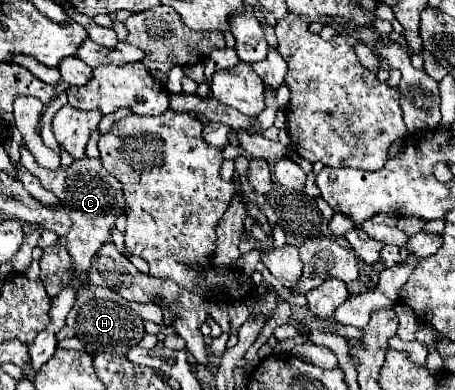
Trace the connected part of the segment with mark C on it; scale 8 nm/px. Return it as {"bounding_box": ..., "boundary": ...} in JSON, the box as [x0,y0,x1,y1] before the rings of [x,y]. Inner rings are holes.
{"bounding_box":[21,145,127,371],"boundary":[[[21,145],[21,165],[25,165],[33,175],[37,175],[37,179],[41,181],[41,185],[53,193],[59,201],[61,201],[61,209],[65,213],[69,213],[73,225],[71,225],[71,233],[67,233],[65,237],[61,237],[57,243],[63,245],[67,249],[67,253],[71,255],[73,259],[73,283],[65,285],[61,289],[61,293],[57,293],[57,297],[51,299],[51,309],[49,309],[49,317],[51,317],[51,323],[47,325],[45,331],[41,331],[33,345],[29,345],[29,355],[31,355],[31,365],[35,371],[39,371],[39,367],[49,361],[55,353],[55,347],[57,347],[57,339],[55,339],[55,333],[65,327],[65,317],[69,313],[69,309],[73,307],[73,301],[77,297],[77,291],[81,285],[89,285],[89,271],[91,271],[91,263],[93,263],[93,257],[97,255],[97,251],[101,249],[101,245],[109,243],[111,241],[111,231],[115,227],[115,221],[117,217],[125,215],[127,209],[125,209],[125,197],[123,197],[123,189],[121,189],[121,183],[101,165],[101,159],[93,159],[93,157],[81,157],[81,159],[73,159],[73,163],[69,167],[59,167],[57,171],[51,171],[51,169],[45,169],[45,167],[39,167],[35,161],[33,161],[33,155],[27,151],[25,145]]]}

